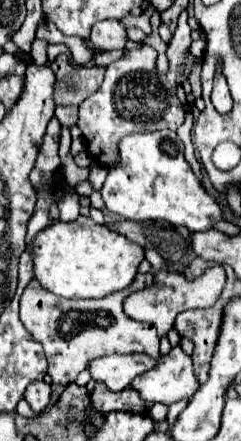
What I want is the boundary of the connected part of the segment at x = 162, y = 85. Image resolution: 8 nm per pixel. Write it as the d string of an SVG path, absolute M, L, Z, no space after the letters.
M151 46L129 50L129 54L107 66L107 80L79 106L77 126L83 132L87 150L103 166L119 162L117 146L123 136L163 128L177 130L185 120L183 106L175 94L175 76L159 74L155 60L157 52Z

